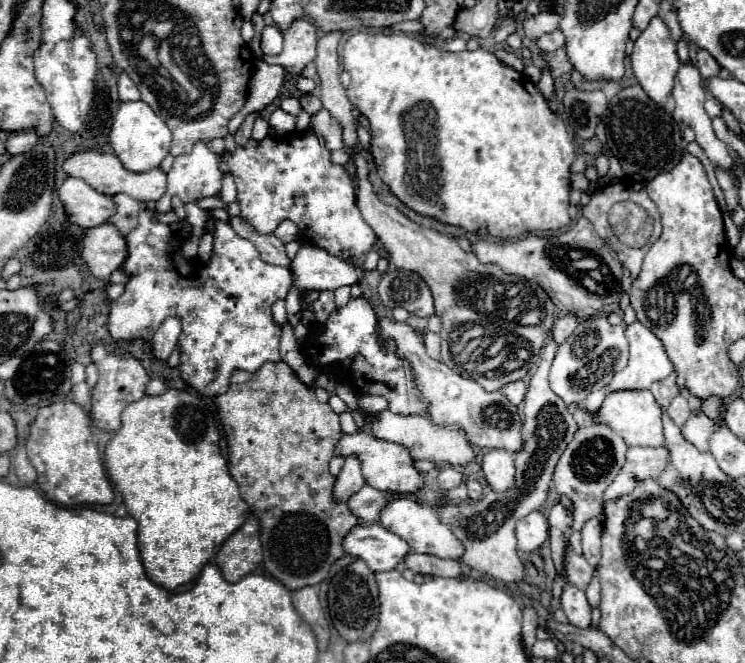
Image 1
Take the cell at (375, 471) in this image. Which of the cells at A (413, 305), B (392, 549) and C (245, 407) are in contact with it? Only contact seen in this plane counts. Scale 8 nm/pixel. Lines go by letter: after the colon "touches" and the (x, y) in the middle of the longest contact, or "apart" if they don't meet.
A: apart
B: apart
C: touches (337, 443)

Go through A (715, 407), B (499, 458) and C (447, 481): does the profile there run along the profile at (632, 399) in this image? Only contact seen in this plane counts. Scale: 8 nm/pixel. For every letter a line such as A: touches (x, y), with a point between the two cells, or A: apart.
A: apart
B: apart
C: apart

